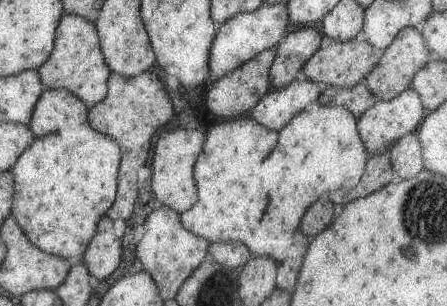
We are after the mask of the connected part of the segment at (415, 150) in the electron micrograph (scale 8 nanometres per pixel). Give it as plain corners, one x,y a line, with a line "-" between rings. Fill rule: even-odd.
415,132
400,137
387,152
392,171
395,171
402,180
412,178
424,167
420,143

